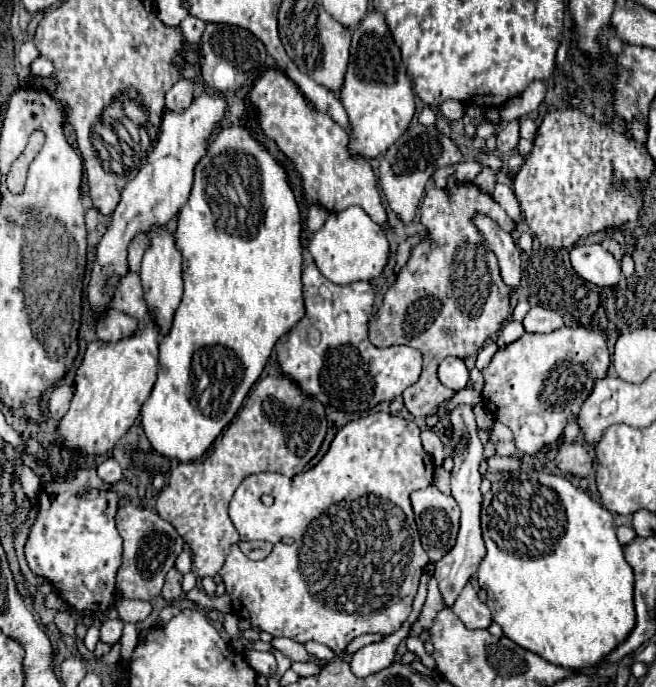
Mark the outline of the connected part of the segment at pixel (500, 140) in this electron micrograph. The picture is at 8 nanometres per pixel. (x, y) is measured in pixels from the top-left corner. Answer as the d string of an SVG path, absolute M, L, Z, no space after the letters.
M513 120L513 122L507 122L497 134L497 150L511 152L517 148L517 142L519 142L519 122Z

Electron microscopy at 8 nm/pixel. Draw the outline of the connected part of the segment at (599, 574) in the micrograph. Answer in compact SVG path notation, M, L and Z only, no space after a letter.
M531 472L531 476L529 474L521 474L521 476L517 474L517 476L511 476L509 480L507 478L495 480L491 484L491 490L487 494L483 494L481 524L483 524L483 540L485 540L487 554L483 556L483 560L481 560L481 564L475 572L475 578L477 578L479 586L487 592L487 606L493 614L493 620L501 626L503 634L509 640L513 640L515 644L519 644L525 650L539 654L541 658L549 660L551 664L557 664L557 666L563 666L563 668L583 670L583 668L589 668L593 664L599 664L633 630L633 626L635 626L633 572L631 572L631 566L627 564L627 560L623 556L621 544L617 542L617 530L615 530L613 514L609 510L605 510L597 500L589 498L589 494L585 494L583 490L577 490L565 476L555 476L555 474L547 474L547 472Z

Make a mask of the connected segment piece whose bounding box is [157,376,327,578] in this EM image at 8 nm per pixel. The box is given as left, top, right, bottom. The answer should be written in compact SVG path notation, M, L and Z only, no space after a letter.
M265 376L249 392L239 414L231 420L231 424L223 432L221 442L217 446L213 446L201 462L179 464L171 472L169 484L157 496L157 514L163 520L171 522L175 526L175 530L181 534L181 538L189 544L189 548L193 552L193 570L197 572L197 576L205 578L205 576L219 574L231 544L239 542L237 530L227 514L229 502L231 502L237 486L247 476L259 474L259 472L277 472L277 474L289 476L289 478L297 476L307 466L307 462L319 452L319 446L323 444L325 434L327 434L327 416L325 416L325 406L319 400L305 394L299 388L299 384L287 376L279 376L279 378Z

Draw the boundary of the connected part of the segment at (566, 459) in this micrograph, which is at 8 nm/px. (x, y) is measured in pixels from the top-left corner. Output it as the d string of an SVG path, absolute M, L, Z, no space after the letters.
M563 442L559 446L555 464L563 474L575 476L589 476L593 470L593 460L589 458L587 448L579 442Z

